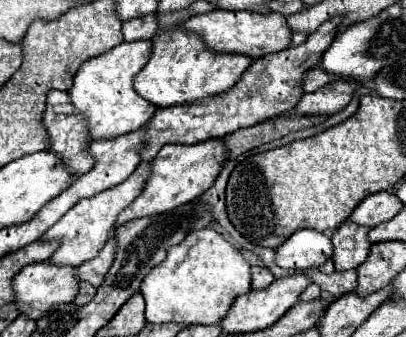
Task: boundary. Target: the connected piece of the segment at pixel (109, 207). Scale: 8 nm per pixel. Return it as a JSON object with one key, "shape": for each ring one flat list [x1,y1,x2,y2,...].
{"shape":[[142,162,136,172,132,172,132,176,128,180,124,180,124,184,118,184,114,188,108,188,108,192,100,192,92,198,84,198,78,204,74,204,64,218,60,218,52,228,48,228,48,232,44,232,42,240,60,240,60,248,52,254,50,262,54,264,70,264,70,266,78,266,86,260,92,260,102,246,108,242,116,218,118,214,132,204,132,200,136,200,136,196,140,196,146,180,150,176,150,162]]}

